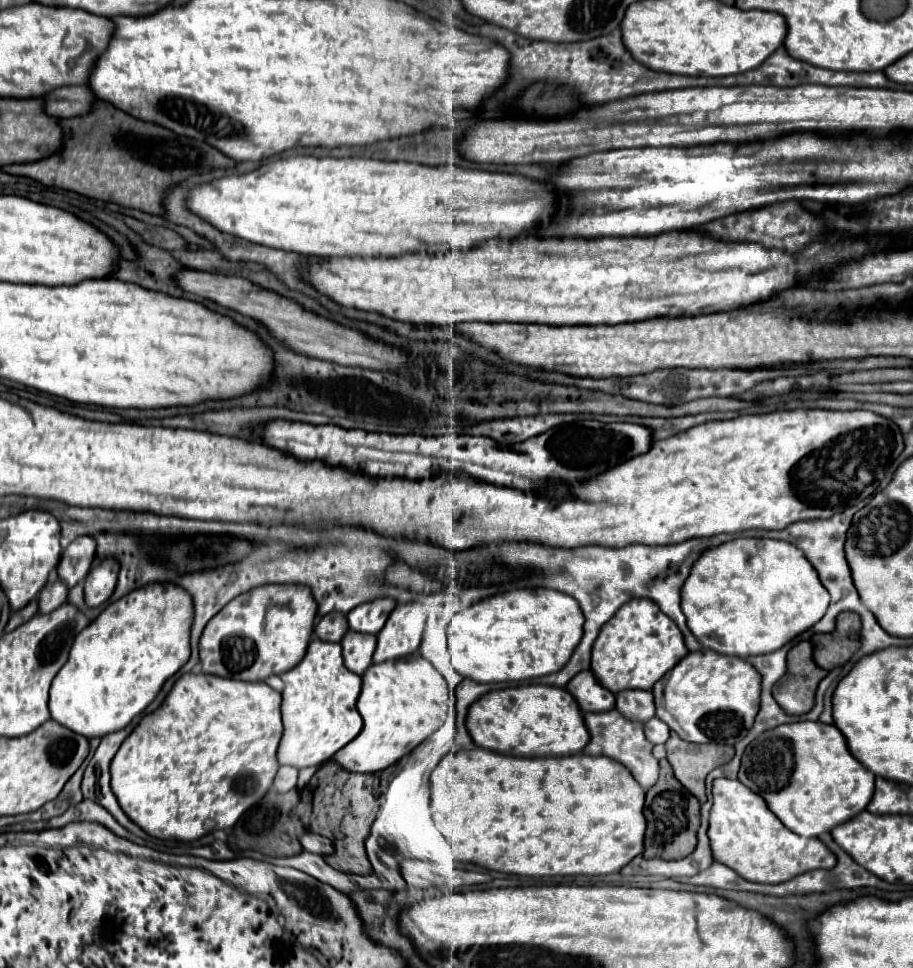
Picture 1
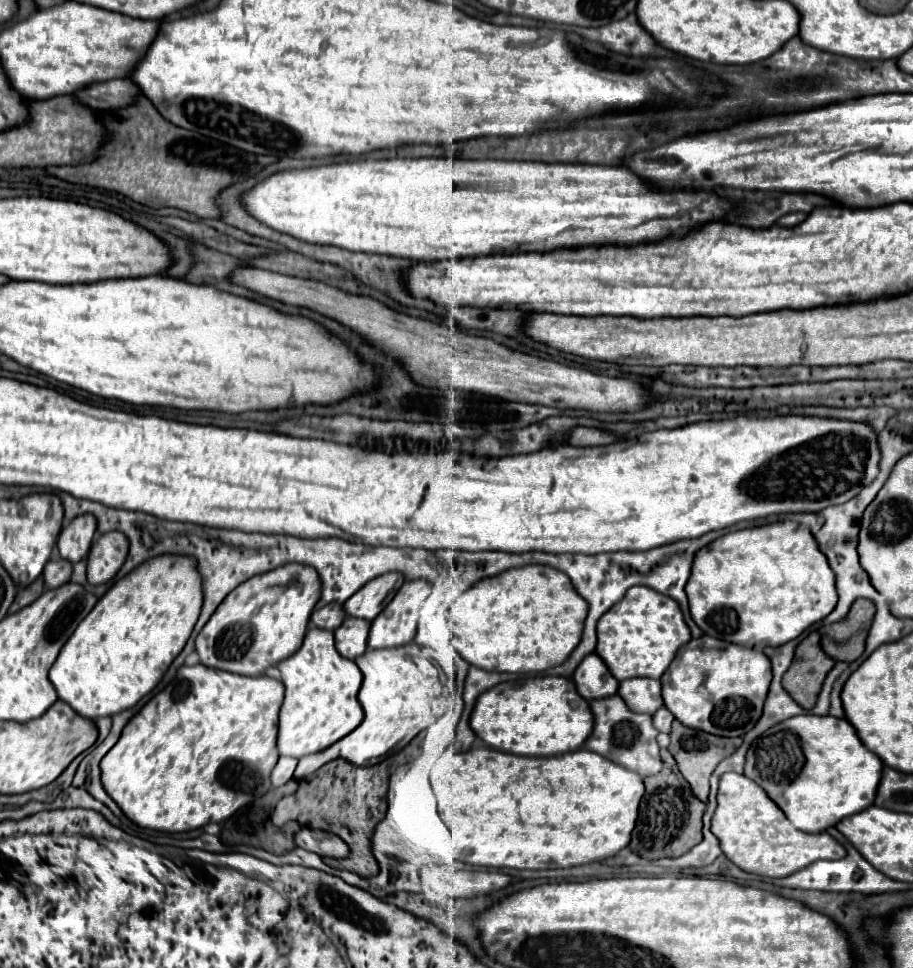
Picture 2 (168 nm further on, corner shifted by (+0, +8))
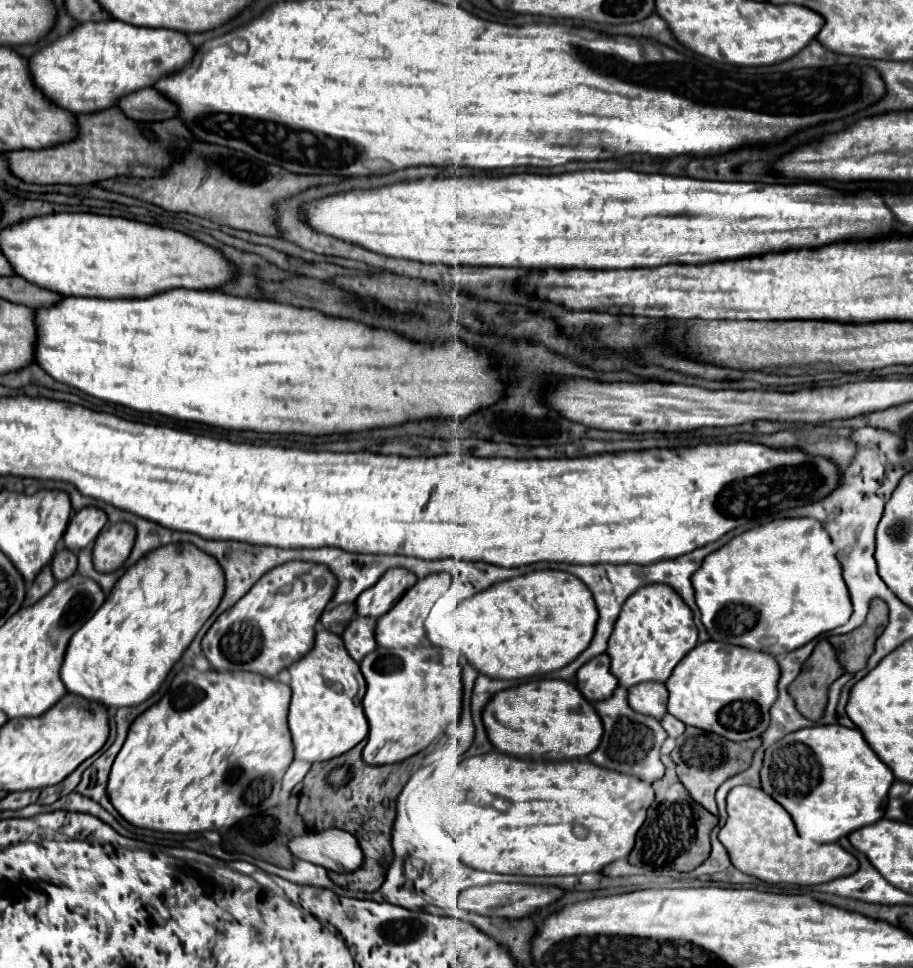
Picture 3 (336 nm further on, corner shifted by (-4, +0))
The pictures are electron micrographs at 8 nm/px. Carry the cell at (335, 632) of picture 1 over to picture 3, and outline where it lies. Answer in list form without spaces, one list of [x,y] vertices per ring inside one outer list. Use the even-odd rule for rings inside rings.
[[[340,604],[340,606],[324,612],[320,622],[324,624],[326,630],[330,630],[334,634],[342,634],[354,616],[356,616],[356,604],[348,604],[348,606]]]

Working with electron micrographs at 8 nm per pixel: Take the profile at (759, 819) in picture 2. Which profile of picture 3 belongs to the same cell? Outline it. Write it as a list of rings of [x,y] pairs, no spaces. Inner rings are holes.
[[[736,786],[728,794],[728,820],[718,838],[726,846],[732,864],[750,876],[764,882],[800,884],[812,886],[850,876],[858,870],[858,860],[846,852],[838,842],[814,842],[798,836],[790,814],[772,800],[762,788]]]

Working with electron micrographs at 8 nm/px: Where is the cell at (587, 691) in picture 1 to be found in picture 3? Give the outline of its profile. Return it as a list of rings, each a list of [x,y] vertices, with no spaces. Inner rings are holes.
[[[600,654],[592,658],[576,674],[576,688],[584,694],[588,702],[600,702],[610,698],[616,686],[618,686],[618,680],[610,672],[608,654]]]

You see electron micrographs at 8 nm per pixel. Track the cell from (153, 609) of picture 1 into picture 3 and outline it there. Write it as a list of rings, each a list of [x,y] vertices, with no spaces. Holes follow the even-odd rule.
[[[172,544],[172,546],[162,546],[162,550],[152,550],[152,554],[140,558],[140,562],[136,562],[134,566],[130,566],[124,572],[124,576],[116,582],[116,586],[112,588],[112,592],[108,594],[108,598],[100,606],[100,610],[70,638],[70,644],[68,644],[68,650],[66,650],[66,660],[64,660],[64,666],[62,666],[62,682],[66,684],[66,690],[74,692],[74,694],[80,694],[88,700],[96,700],[100,704],[106,704],[108,708],[136,706],[136,704],[148,700],[160,688],[160,684],[164,682],[164,678],[168,676],[172,666],[180,660],[184,650],[190,646],[190,642],[194,640],[194,636],[202,628],[202,624],[212,616],[212,612],[220,604],[222,596],[224,596],[224,570],[220,570],[220,564],[216,564],[216,560],[212,556],[204,554],[200,548],[196,548],[192,544]]]

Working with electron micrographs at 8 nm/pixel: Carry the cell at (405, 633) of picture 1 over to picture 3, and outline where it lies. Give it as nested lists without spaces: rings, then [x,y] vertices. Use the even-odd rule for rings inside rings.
[[[430,574],[428,578],[418,580],[384,616],[378,618],[378,626],[376,626],[378,646],[382,646],[382,648],[408,648],[408,646],[420,644],[426,638],[424,620],[426,620],[430,608],[450,588],[450,584],[452,584],[450,574]]]

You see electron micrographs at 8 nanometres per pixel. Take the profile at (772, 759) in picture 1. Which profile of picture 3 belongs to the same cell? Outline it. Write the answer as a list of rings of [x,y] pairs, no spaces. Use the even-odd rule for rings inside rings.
[[[840,724],[802,728],[784,736],[780,742],[766,750],[760,778],[766,794],[782,804],[792,816],[798,834],[814,842],[838,842],[842,836],[848,836],[850,832],[884,818],[888,790],[894,782],[892,770],[868,746],[862,732],[856,728],[844,728]]]

